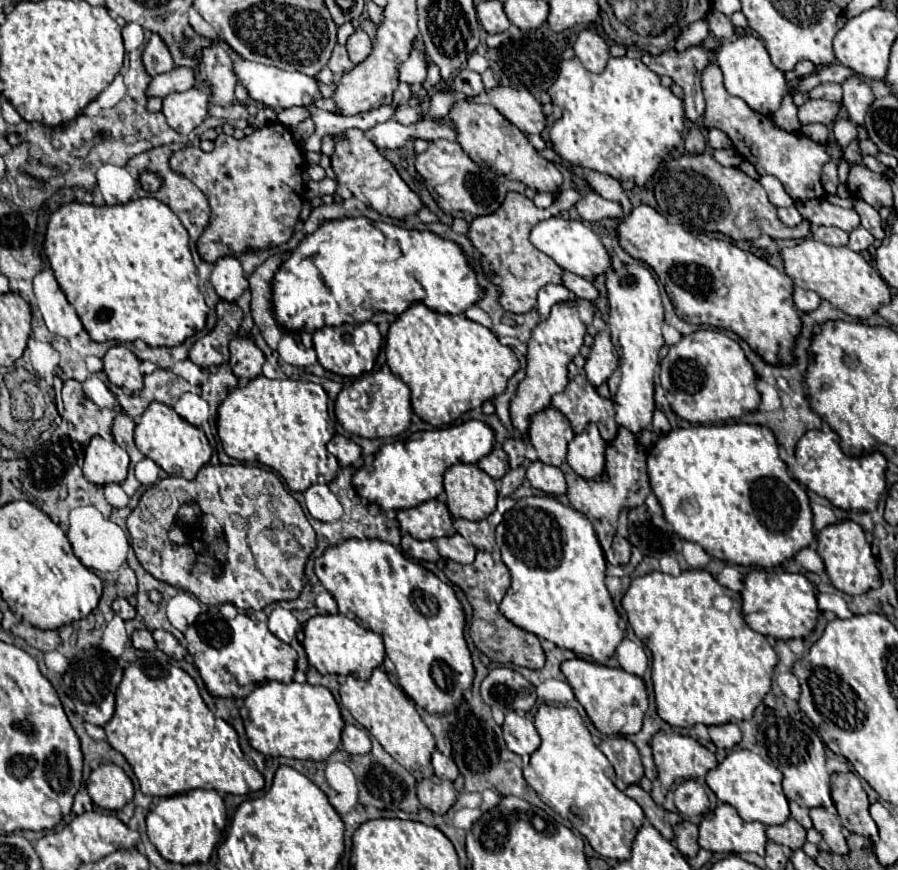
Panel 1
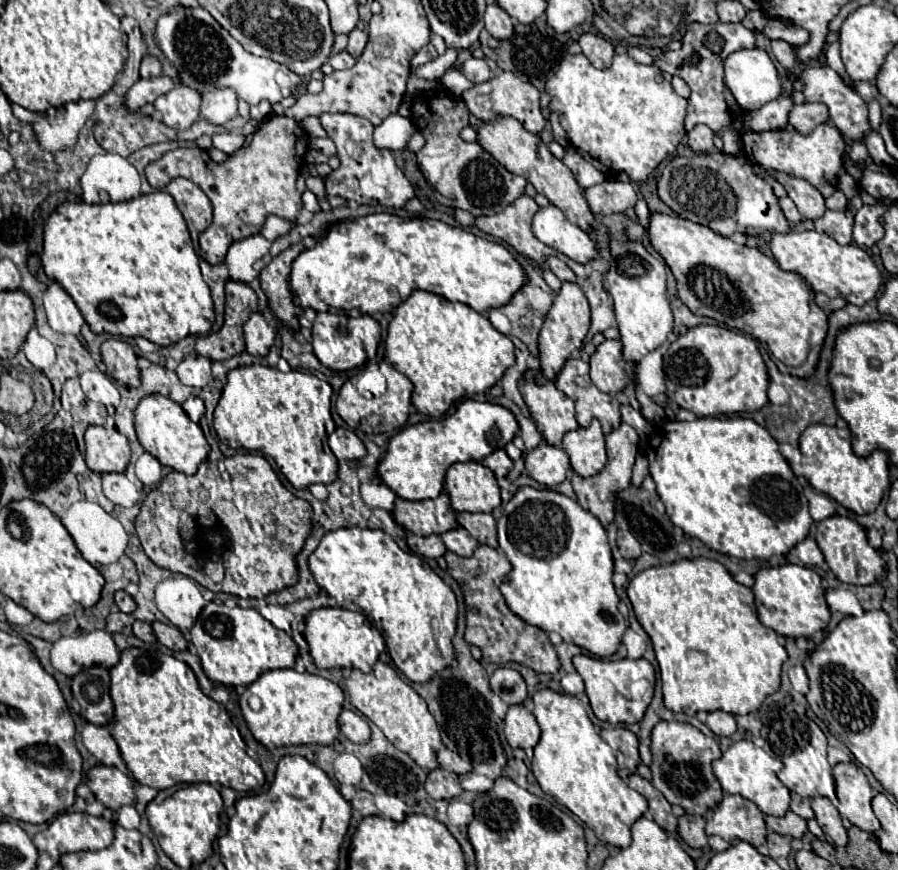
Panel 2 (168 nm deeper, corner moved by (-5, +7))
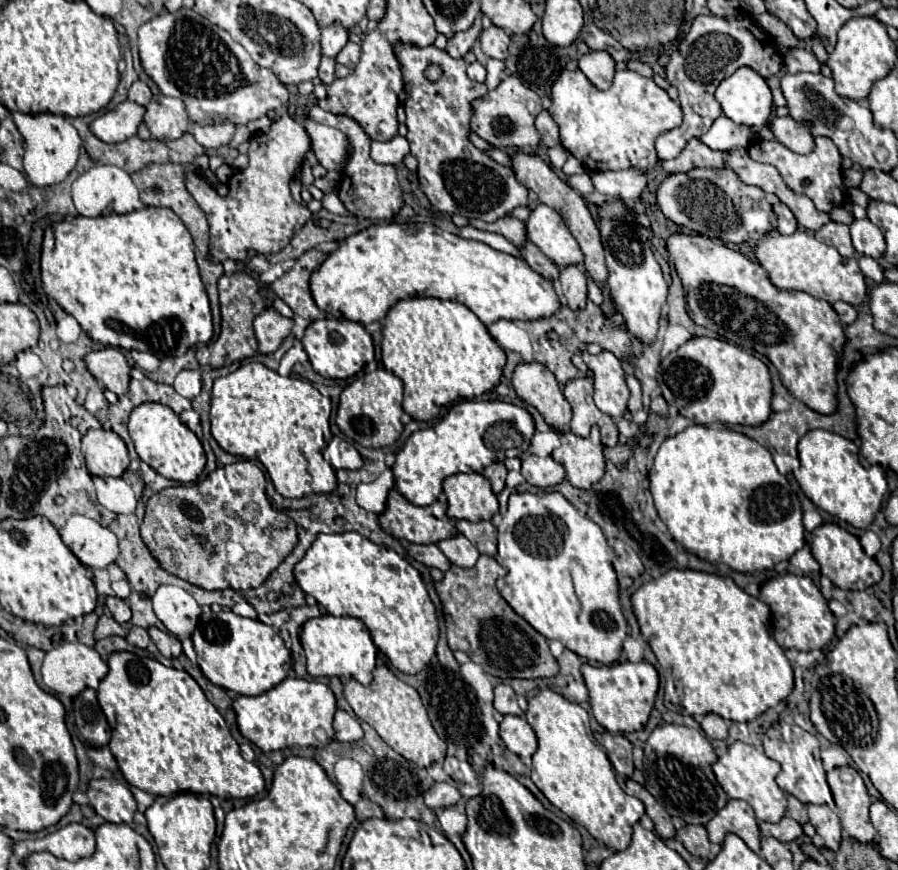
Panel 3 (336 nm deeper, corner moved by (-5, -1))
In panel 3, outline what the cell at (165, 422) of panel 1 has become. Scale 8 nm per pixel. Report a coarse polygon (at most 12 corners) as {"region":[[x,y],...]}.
{"region":[[142,403],[128,427],[140,459],[194,483],[202,443],[170,407]]}

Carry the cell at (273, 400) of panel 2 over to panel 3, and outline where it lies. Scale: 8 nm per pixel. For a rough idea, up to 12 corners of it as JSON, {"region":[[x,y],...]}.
{"region":[[248,363],[214,381],[212,437],[288,499],[338,487],[330,397]]}

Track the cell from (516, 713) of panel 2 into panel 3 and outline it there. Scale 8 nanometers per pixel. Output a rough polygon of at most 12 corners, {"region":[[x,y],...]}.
{"region":[[506,715],[500,737],[526,765],[536,753],[534,729]]}

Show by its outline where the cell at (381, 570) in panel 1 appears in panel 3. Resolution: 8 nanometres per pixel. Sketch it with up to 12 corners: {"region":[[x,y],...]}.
{"region":[[320,533],[294,577],[360,619],[398,671],[436,655],[420,573],[360,533]]}

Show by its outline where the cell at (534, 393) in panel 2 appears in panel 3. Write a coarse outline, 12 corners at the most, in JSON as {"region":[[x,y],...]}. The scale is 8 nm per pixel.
{"region":[[522,363],[516,395],[558,433],[572,411],[542,363]]}

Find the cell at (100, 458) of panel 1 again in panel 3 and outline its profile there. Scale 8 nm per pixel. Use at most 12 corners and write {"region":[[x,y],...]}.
{"region":[[90,429],[82,453],[96,477],[122,477],[128,449],[110,429]]}

